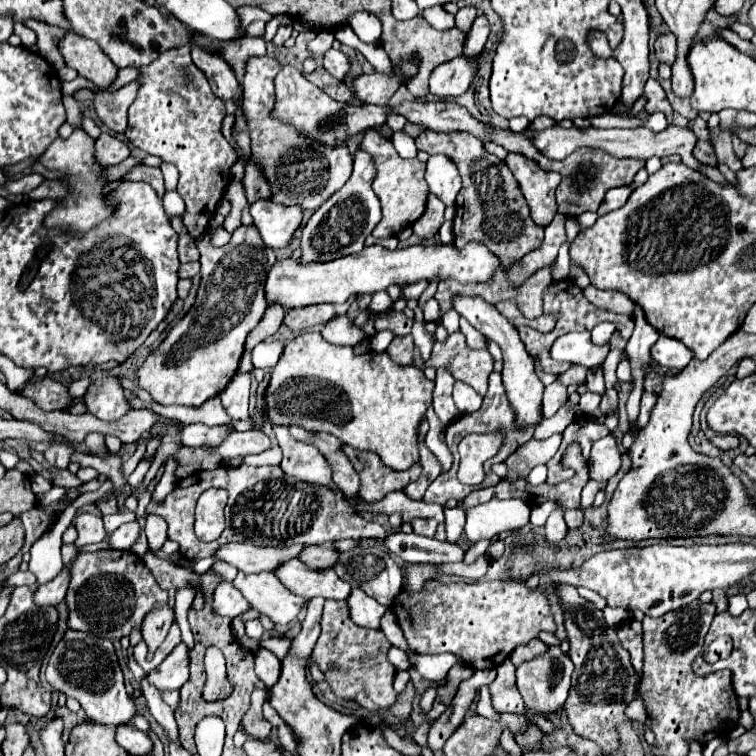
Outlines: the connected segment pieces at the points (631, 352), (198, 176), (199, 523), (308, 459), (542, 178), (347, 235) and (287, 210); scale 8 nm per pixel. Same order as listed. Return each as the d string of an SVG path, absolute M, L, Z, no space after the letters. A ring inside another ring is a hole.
M637 305L635 307L635 331L633 331L633 335L625 347L625 353L627 353L629 363L631 363L631 377L633 377L633 381L631 381L633 389L631 389L631 395L625 403L629 421L631 421L629 433L633 437L637 437L637 433L639 433L639 429L635 427L635 417L639 415L639 401L641 401L641 395L645 391L643 369L647 369L647 365L651 363L651 345L655 345L657 339L659 339L659 333L655 333L655 329L647 323L643 309Z
M189 45L169 49L151 65L139 67L139 85L139 93L129 105L129 127L125 137L135 147L179 169L177 193L187 205L183 223L193 237L199 237L207 231L209 219L229 183L229 169L237 161L237 151L221 133L225 105L213 95L205 73L193 63Z
M209 488L199 497L195 509L195 535L201 541L215 541L225 529L223 509L227 503L225 490Z
M273 425L273 433L283 449L283 461L281 461L283 473L309 485L331 483L331 467L327 465L325 457L319 453L317 447L295 441L287 433L287 427L283 425Z
M507 153L505 163L515 175L523 197L531 207L531 219L543 227L551 223L557 213L555 189L561 181L559 173L547 173L539 169L539 165L535 165L533 161L527 161L527 157L519 157L519 153Z
M357 151L355 163L353 163L353 173L347 179L347 183L339 191L335 191L317 211L313 211L313 215L309 217L305 227L301 229L301 259L299 261L331 261L335 257L359 253L365 247L365 237L371 235L373 227L381 221L379 199L371 189L373 177L375 177L375 165L373 165L371 155ZM333 207L339 209L337 227L331 227L325 233L321 227Z
M257 199L249 205L249 213L259 229L265 245L285 247L289 245L295 229L301 225L301 209L295 205L279 205L271 199Z

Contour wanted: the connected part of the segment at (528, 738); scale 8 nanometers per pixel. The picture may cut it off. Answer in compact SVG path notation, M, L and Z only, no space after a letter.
M531 725L529 729L527 729L527 733L517 733L517 737L515 737L515 741L521 745L521 747L531 747L531 745L537 745L541 739L545 737L545 733L541 733L541 729L539 727L535 727L535 725Z

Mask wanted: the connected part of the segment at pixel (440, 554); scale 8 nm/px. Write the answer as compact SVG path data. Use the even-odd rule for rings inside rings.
M399 531L389 535L383 543L405 563L457 563L465 557L465 549L457 543L437 541L417 533Z

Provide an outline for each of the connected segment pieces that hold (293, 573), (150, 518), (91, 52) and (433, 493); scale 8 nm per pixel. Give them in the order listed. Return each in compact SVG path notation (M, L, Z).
M299 557L285 561L273 573L291 593L301 595L305 599L311 599L317 595L325 599L347 599L351 593L351 585L347 585L347 581L343 581L333 569L325 569L325 571L311 569L303 565Z
M147 515L147 523L145 523L143 531L147 535L151 549L159 549L163 545L163 541L167 539L167 523L159 515Z
M67 33L59 43L61 55L69 67L73 67L81 77L93 81L97 89L109 89L117 79L117 65L95 45L91 39L83 39L75 33Z
M457 463L441 473L429 487L427 487L427 493L423 497L423 501L433 501L433 503L439 503L439 505L445 505L449 499L457 499L457 501L463 501L473 489L477 487L467 487L467 485L461 485L457 481Z

